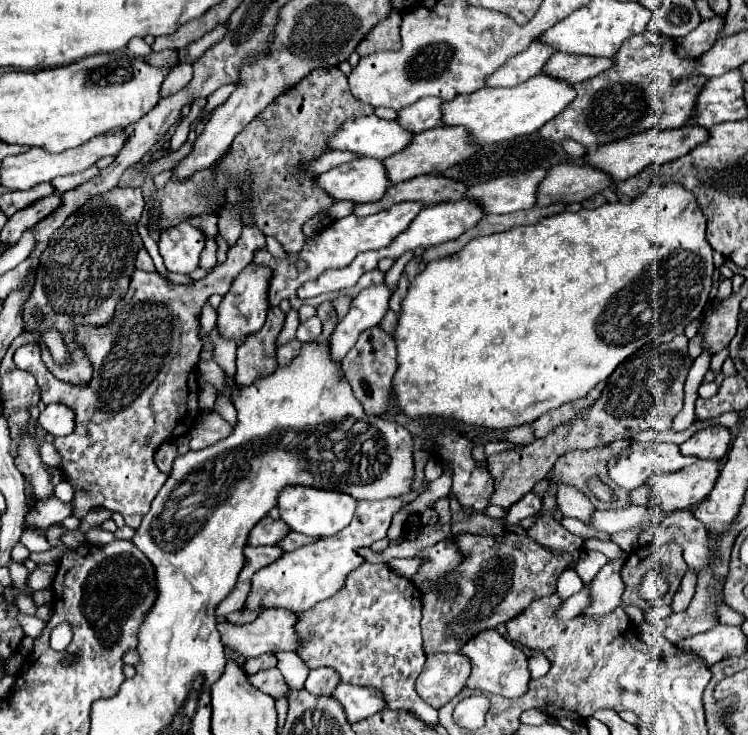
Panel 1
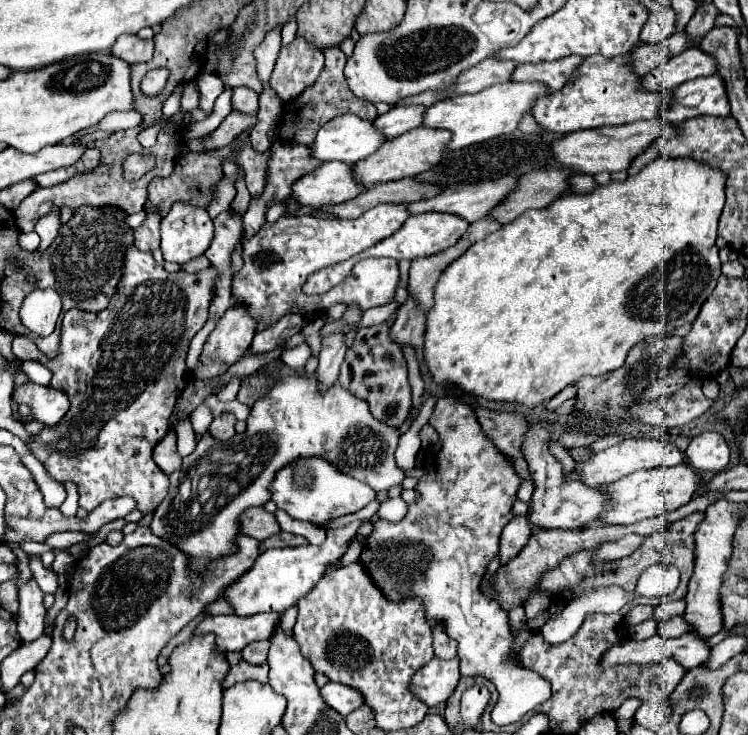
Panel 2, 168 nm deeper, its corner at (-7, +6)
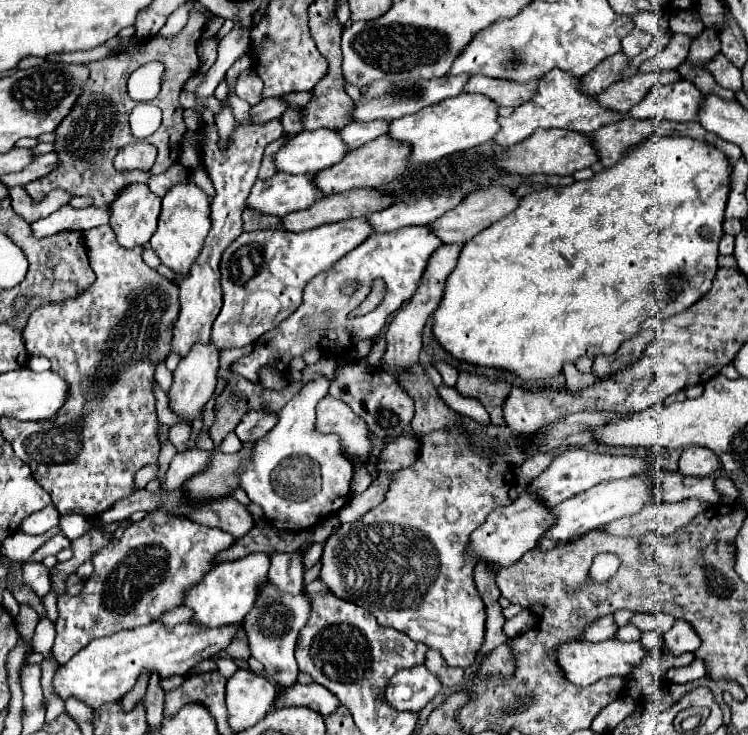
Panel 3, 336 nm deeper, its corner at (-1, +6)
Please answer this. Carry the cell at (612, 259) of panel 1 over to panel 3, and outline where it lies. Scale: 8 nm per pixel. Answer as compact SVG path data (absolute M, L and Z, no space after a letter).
M655 136L651 138L651 142L643 142L643 146L635 150L635 154L627 154L627 158L619 162L619 166L607 168L595 174L591 180L573 182L571 186L559 186L559 188L549 186L541 192L527 194L525 198L521 198L519 208L511 216L501 218L491 228L479 232L463 246L459 262L445 282L441 304L433 312L435 340L455 360L471 362L475 366L507 370L519 376L523 382L549 380L557 376L567 362L577 362L583 356L597 358L601 354L605 356L615 354L625 340L633 338L641 330L641 324L647 318L669 318L681 314L711 288L711 280L715 278L719 268L717 244L719 238L723 236L723 214L729 196L729 176L731 176L731 166L727 166L725 154L715 150L715 146L707 146L707 142L703 140L683 138L683 136L677 138Z

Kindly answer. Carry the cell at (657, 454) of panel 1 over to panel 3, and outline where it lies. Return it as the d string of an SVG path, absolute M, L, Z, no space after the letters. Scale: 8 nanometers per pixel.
M577 448L577 450L567 450L567 452L559 454L553 460L553 464L543 474L539 474L531 484L535 486L537 496L547 506L553 508L559 502L593 488L595 484L601 484L605 480L635 476L635 474L641 474L641 472L651 470L651 468L653 468L653 464L649 464L645 458L639 458L639 456L629 456L629 454L595 454L595 452L585 450L585 448Z

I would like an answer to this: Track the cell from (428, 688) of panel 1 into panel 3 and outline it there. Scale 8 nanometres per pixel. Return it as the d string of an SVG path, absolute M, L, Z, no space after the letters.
M415 666L415 668L399 670L399 674L391 678L385 690L385 698L387 704L391 704L397 710L419 712L441 690L443 684L435 674L431 674L425 666Z

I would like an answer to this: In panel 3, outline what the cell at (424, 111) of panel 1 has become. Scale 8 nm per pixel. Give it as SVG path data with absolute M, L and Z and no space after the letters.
M371 120L371 122L351 122L345 128L341 128L341 138L351 146L351 150L389 134L389 120Z

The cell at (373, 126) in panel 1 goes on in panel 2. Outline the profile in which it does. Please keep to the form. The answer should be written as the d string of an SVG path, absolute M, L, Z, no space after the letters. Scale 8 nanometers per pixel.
M343 114L321 126L309 148L315 160L355 164L371 156L383 142L385 136L371 122L355 114Z

